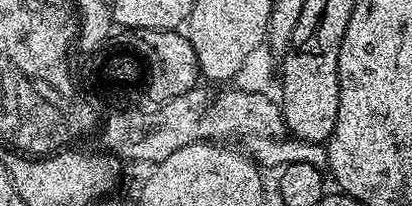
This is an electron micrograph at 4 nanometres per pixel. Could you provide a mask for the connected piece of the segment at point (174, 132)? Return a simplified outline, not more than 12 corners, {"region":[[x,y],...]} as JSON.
{"region":[[198,86],[110,113],[106,153],[148,166],[232,142],[262,169],[324,169],[324,143],[292,136],[267,93]]}

